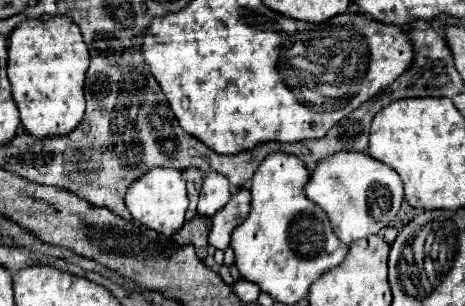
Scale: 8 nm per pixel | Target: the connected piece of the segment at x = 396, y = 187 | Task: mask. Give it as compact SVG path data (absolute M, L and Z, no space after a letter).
M339 152L339 156L321 160L311 172L305 192L311 202L319 204L327 212L335 234L345 244L379 234L385 226L391 224L403 202L403 184L399 174L361 152Z

